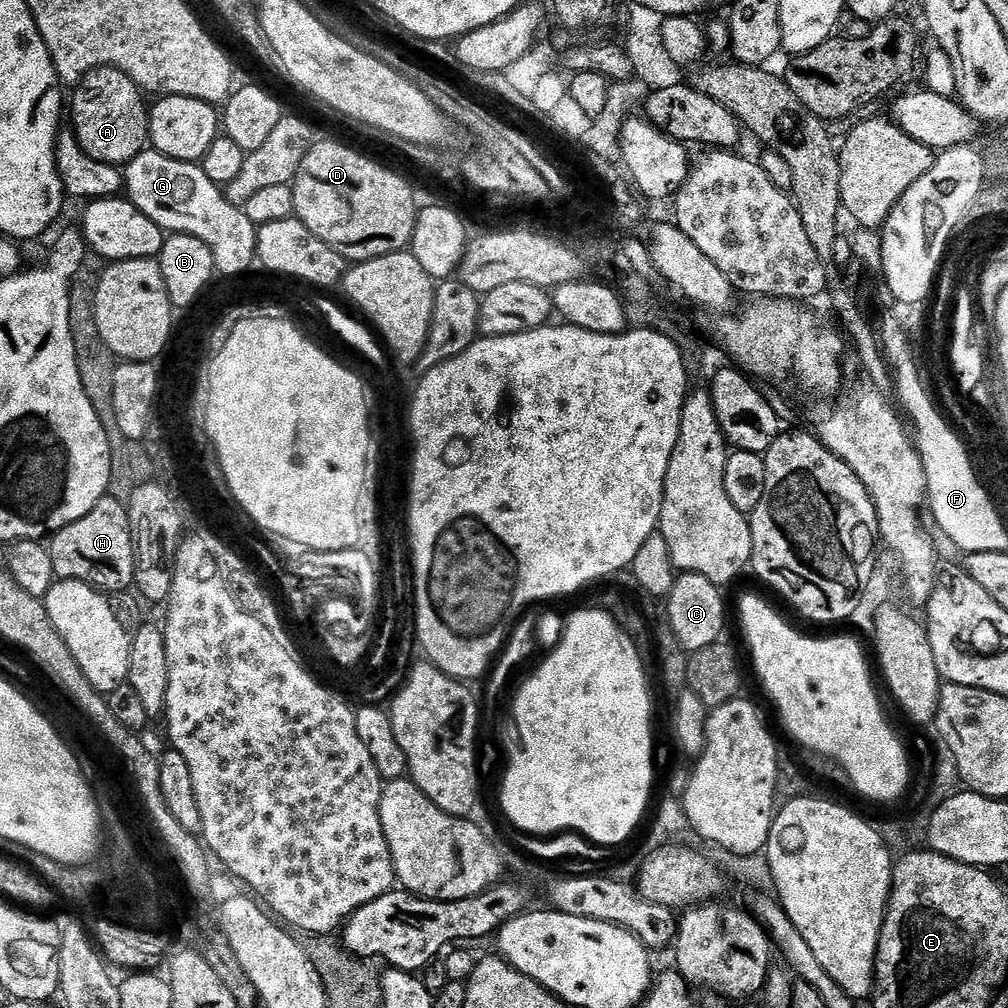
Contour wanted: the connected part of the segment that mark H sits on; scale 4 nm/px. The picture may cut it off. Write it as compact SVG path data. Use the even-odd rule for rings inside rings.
M104 495L94 510L90 510L90 514L55 533L50 540L50 551L54 570L61 580L77 580L105 594L124 592L133 587L136 579L136 551L128 509L124 502L112 496Z

